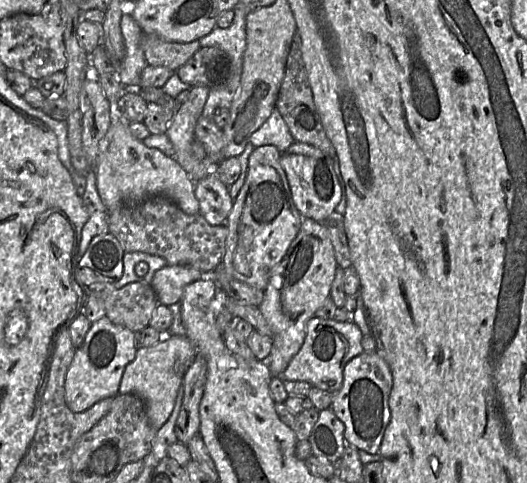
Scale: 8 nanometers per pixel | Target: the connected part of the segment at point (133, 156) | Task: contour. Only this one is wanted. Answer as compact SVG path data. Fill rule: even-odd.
M115 110L114 112L116 117L106 135L100 140L98 154L94 160L98 193L108 212L124 205L140 203L155 195L163 195L172 200L184 213L188 215L198 214L200 207L194 193L195 182L191 180L188 173L172 156L166 155L157 148L147 147L143 141L135 138L128 128L128 123L121 119Z

